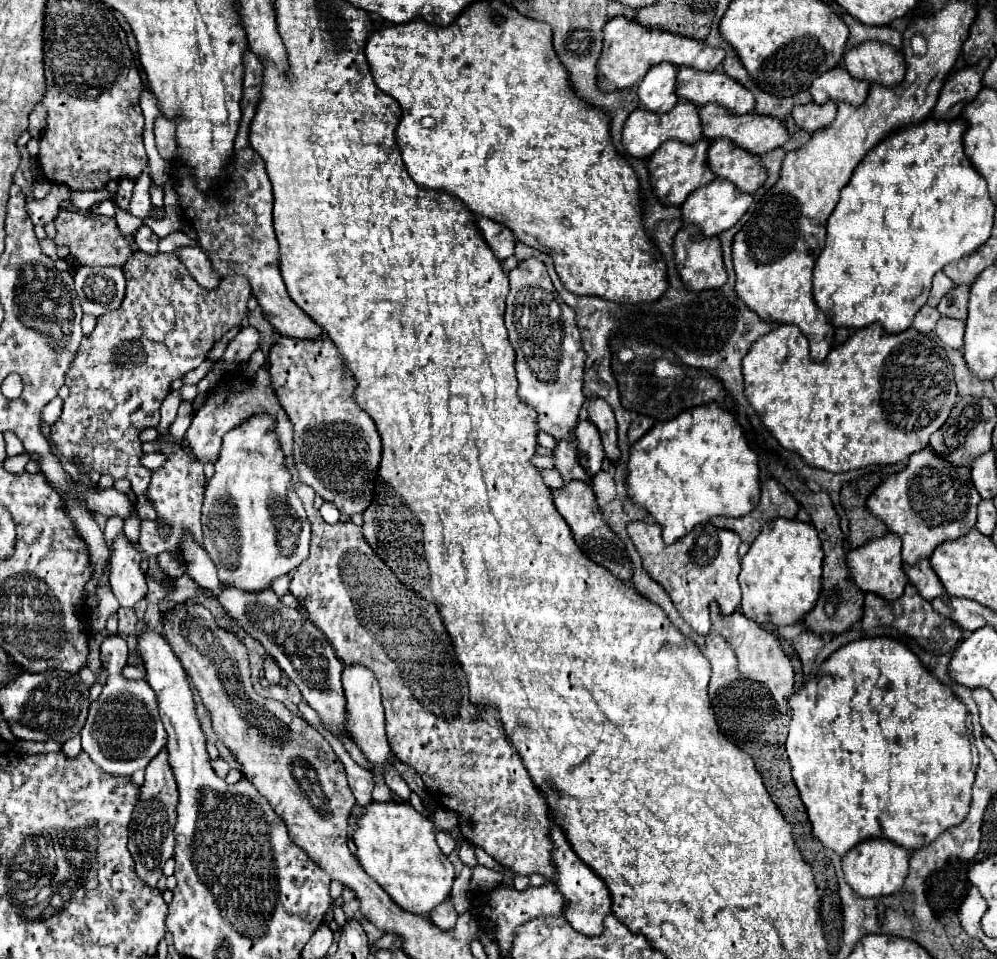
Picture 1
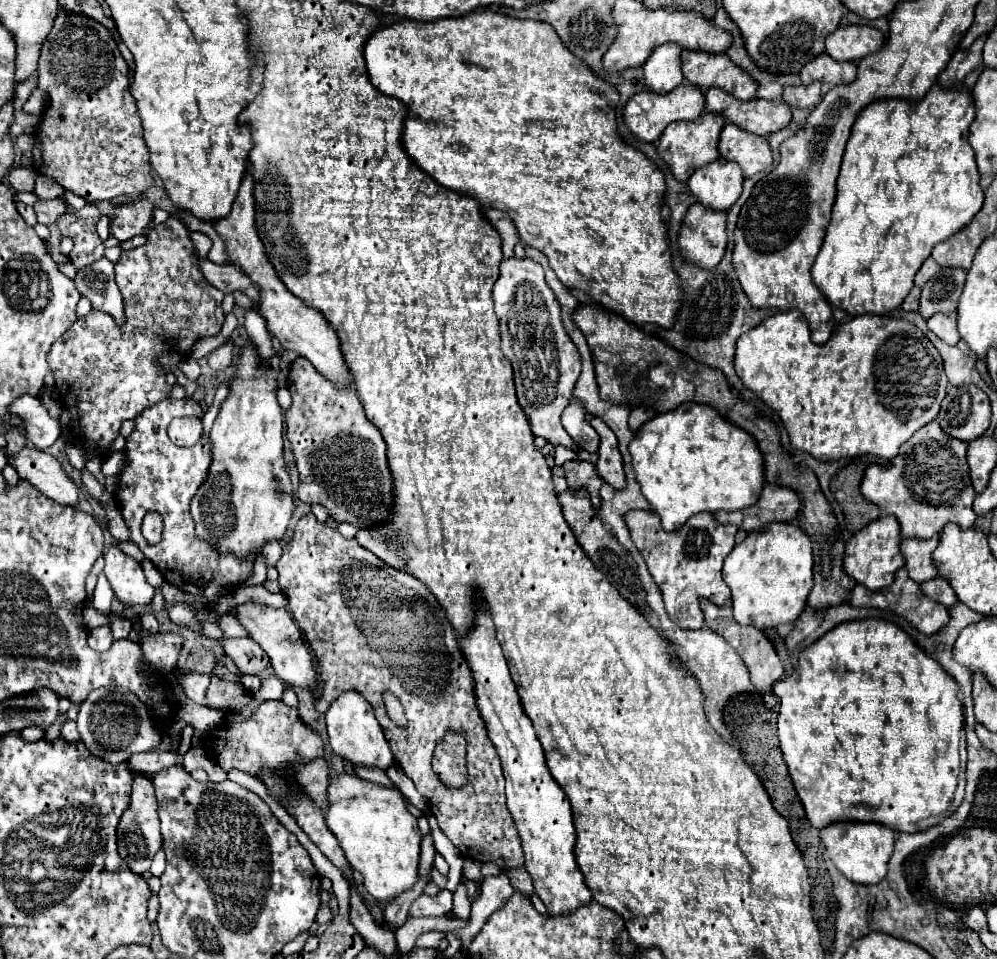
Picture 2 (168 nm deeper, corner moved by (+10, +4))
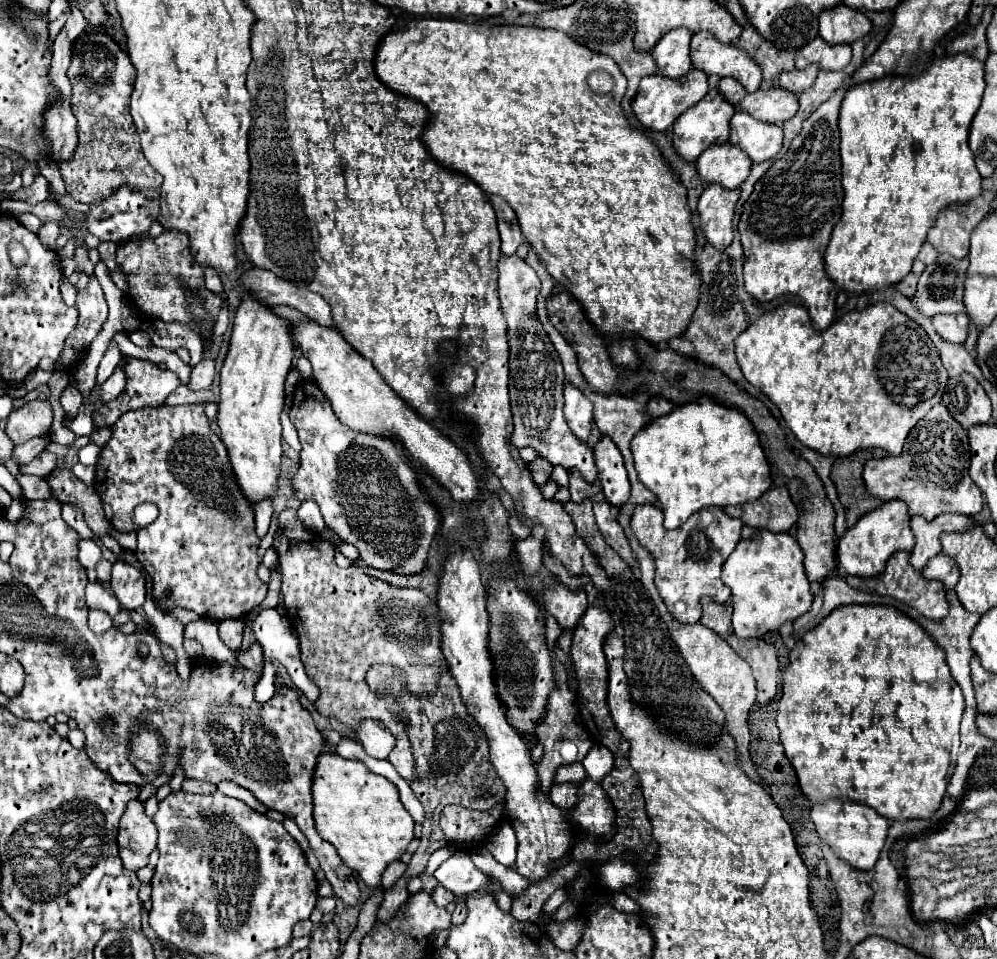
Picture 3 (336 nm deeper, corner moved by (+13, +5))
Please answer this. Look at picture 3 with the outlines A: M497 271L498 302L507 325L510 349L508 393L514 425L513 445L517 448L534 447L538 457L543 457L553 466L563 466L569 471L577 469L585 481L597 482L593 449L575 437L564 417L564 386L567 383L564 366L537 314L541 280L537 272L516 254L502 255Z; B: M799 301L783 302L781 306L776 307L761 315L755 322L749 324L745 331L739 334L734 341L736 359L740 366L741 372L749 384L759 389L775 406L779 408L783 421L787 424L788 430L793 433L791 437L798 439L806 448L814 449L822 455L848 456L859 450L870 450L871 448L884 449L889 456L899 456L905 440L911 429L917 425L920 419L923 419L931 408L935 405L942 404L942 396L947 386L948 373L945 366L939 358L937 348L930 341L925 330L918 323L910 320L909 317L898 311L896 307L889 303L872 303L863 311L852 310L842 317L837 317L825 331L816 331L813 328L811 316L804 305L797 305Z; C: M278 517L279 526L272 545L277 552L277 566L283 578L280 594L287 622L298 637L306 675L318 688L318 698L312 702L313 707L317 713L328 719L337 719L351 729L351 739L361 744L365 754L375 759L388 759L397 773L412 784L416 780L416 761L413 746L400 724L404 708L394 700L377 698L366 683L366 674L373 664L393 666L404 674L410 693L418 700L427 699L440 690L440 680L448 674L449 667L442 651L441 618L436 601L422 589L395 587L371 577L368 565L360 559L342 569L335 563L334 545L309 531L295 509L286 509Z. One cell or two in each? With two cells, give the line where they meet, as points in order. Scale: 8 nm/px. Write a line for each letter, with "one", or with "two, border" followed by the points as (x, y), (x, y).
A: one
B: one
C: two, border (353, 730), (364, 717), (378, 720), (395, 738), (392, 748), (388, 752), (388, 758)

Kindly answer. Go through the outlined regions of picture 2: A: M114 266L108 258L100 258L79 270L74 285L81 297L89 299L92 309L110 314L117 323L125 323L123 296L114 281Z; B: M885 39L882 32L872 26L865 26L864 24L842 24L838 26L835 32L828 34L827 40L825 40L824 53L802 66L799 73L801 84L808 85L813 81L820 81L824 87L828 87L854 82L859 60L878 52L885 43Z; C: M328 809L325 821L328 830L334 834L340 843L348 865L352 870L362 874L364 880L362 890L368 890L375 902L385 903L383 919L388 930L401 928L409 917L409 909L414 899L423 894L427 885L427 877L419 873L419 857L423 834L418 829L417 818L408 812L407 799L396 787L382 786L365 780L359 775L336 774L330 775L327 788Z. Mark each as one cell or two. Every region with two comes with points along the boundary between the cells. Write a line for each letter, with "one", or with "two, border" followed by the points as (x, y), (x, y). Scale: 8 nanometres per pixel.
A: one
B: two, border (825, 51), (837, 60), (849, 60), (856, 63)
C: two, border (420, 874), (410, 888), (405, 889), (385, 903)

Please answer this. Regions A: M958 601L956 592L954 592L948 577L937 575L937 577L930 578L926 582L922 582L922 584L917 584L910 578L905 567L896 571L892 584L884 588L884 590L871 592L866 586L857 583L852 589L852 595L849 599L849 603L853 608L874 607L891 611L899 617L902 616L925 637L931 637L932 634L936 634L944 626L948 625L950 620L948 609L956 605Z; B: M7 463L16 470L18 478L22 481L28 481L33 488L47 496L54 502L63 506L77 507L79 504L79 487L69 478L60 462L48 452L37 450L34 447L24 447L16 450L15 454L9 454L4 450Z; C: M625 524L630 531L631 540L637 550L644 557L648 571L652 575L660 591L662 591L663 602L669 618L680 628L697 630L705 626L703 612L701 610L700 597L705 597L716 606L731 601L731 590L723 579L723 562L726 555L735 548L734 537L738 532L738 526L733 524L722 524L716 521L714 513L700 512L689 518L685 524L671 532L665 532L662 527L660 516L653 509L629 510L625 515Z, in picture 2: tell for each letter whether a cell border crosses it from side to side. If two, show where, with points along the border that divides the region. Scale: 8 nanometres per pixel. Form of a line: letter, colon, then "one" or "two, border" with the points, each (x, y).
A: two, border (920, 584), (920, 588), (927, 597), (939, 602), (947, 609)
B: one
C: one

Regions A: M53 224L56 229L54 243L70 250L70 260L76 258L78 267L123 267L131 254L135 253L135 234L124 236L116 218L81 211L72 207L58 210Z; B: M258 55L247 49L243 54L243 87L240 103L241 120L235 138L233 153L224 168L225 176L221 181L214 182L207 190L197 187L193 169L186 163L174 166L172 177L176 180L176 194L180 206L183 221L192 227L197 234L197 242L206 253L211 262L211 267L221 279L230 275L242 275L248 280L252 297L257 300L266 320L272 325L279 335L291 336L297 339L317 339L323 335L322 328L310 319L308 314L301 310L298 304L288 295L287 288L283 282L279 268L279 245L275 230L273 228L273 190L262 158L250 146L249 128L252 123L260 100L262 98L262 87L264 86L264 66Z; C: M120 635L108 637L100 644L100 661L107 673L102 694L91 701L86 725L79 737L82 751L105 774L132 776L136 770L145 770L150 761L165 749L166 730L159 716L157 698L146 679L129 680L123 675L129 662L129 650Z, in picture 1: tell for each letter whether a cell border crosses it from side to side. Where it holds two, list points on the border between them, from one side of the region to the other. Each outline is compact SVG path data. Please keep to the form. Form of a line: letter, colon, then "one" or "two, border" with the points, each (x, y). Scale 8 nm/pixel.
A: one
B: one
C: one

